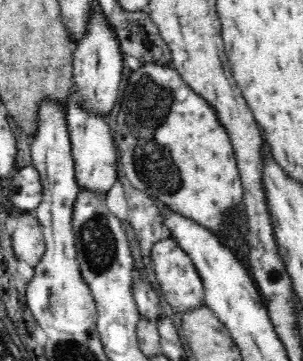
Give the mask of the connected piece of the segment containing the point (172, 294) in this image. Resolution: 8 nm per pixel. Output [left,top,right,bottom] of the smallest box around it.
[150,237,205,314]

